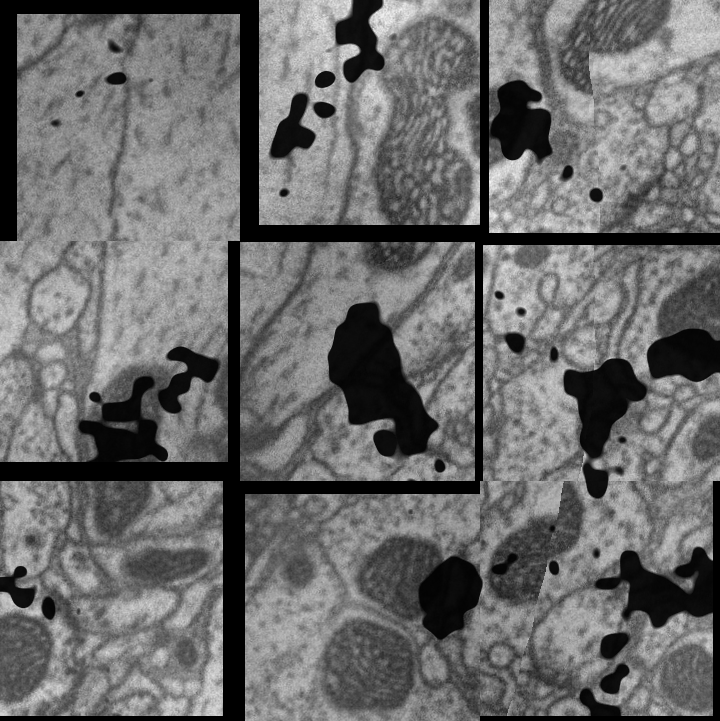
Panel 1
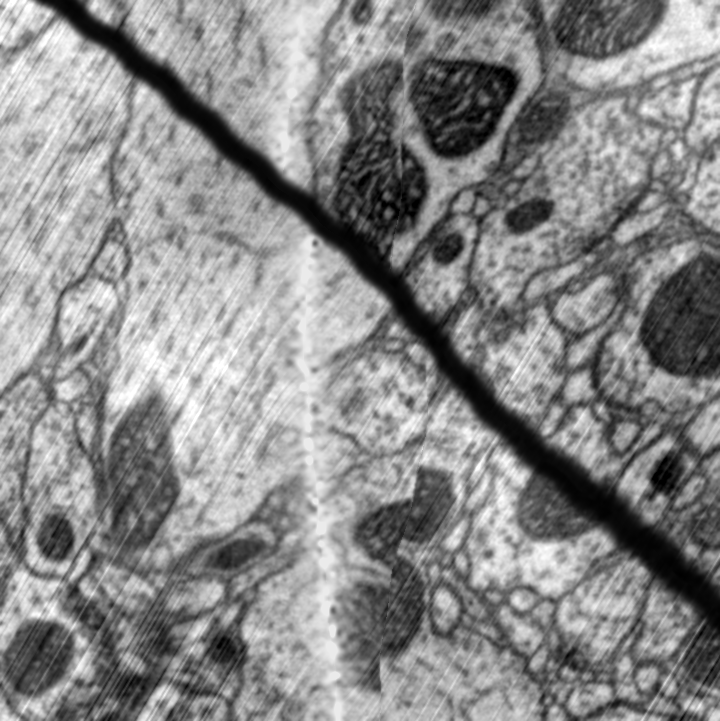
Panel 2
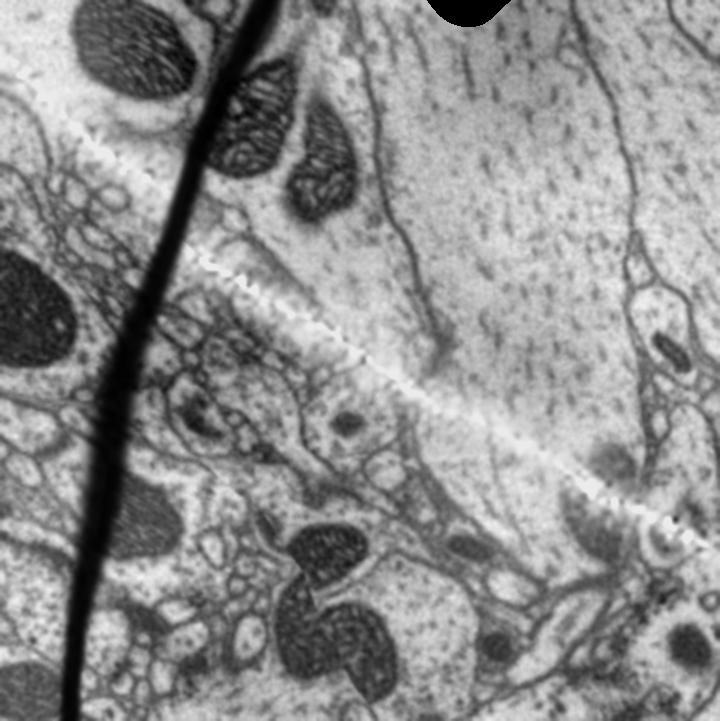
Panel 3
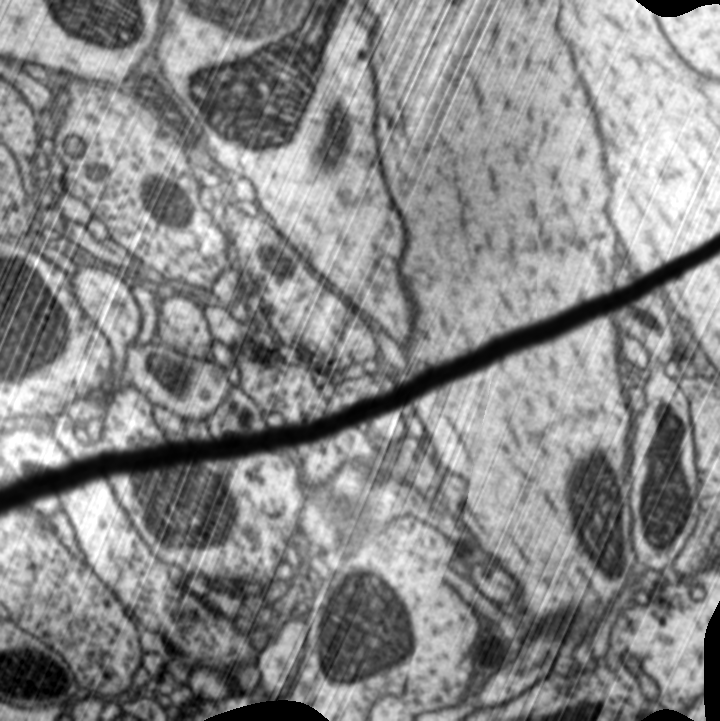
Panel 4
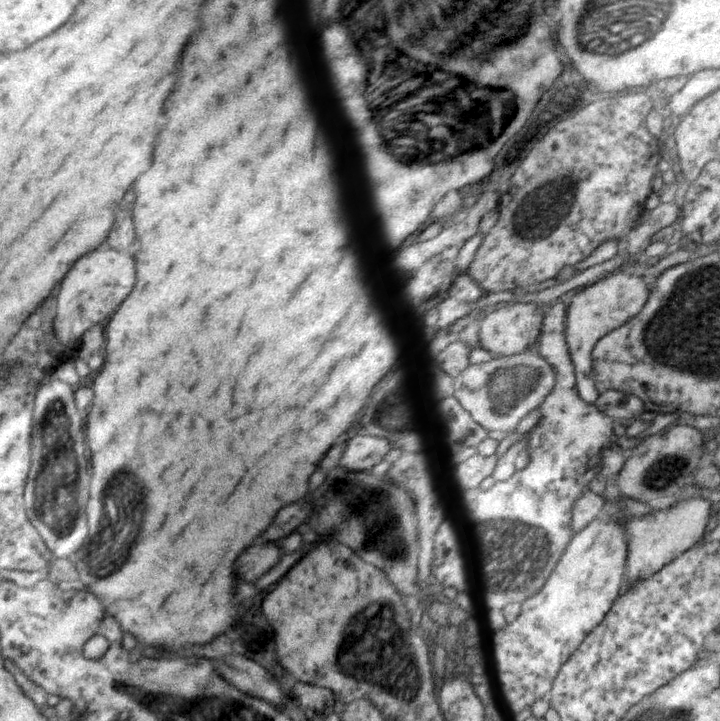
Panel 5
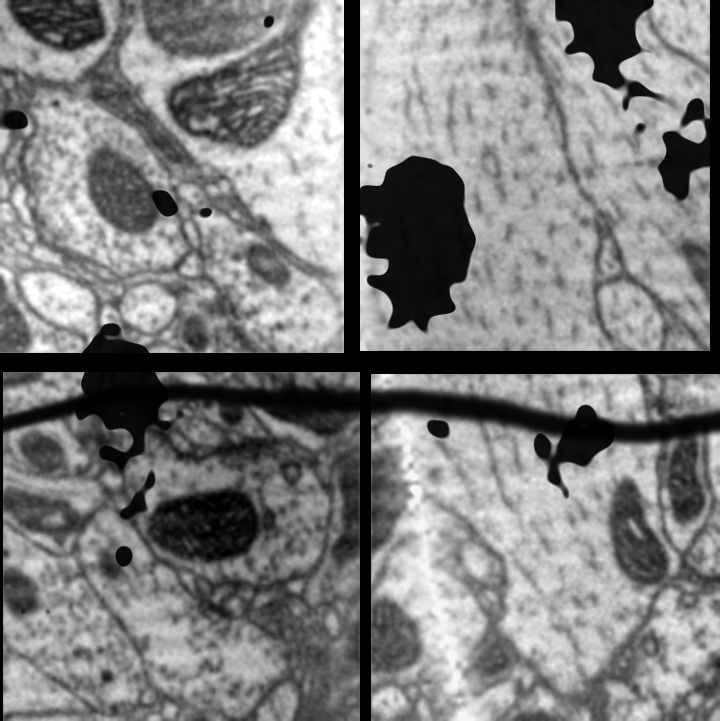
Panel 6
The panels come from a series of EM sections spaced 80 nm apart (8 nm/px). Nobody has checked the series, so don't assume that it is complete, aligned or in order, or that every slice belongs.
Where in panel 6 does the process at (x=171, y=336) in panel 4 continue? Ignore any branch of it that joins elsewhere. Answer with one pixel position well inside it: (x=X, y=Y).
(x=150, y=309)

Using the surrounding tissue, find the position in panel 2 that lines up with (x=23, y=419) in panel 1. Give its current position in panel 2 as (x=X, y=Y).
(x=45, y=433)

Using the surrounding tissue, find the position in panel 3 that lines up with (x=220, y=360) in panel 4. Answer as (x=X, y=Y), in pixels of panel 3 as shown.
(x=178, y=358)

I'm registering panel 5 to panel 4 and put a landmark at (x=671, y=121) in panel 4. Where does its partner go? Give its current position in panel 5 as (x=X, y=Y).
(x=71, y=83)

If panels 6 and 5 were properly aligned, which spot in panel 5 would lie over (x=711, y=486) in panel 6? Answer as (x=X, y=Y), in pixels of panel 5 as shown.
(x=32, y=484)

